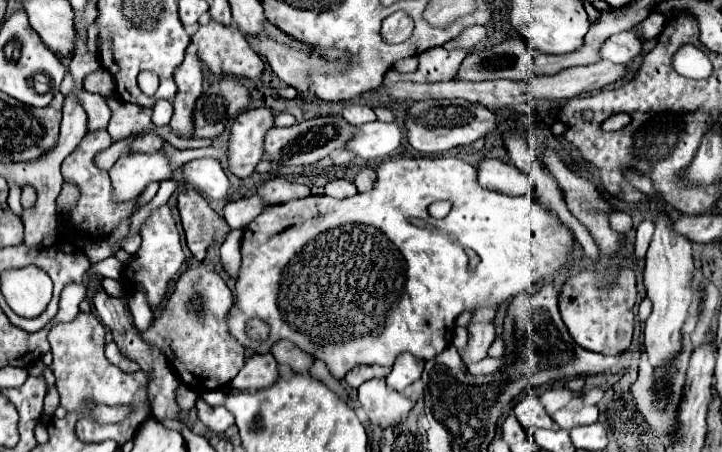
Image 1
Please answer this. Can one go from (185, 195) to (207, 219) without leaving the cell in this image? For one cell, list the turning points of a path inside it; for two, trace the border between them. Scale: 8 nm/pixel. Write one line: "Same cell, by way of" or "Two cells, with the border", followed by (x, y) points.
Same cell, by way of (199, 203)

